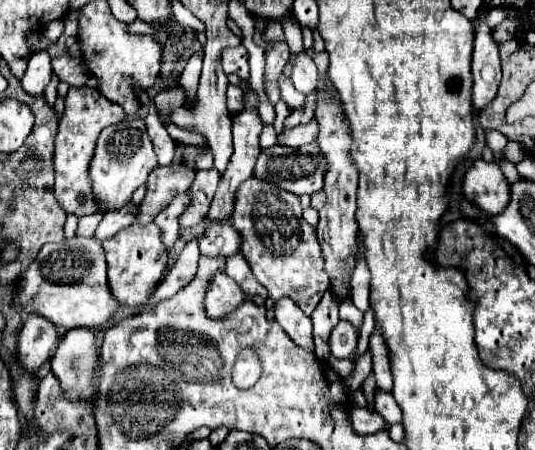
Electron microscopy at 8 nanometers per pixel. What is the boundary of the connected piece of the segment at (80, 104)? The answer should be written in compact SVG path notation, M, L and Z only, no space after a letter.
M69 87L67 99L65 99L65 113L59 121L59 131L55 135L55 157L53 157L55 195L67 213L75 213L77 217L97 213L97 205L91 201L91 183L87 177L89 161L93 157L95 141L97 141L101 129L111 123L123 121L123 117L125 117L123 107L105 99L97 89Z

